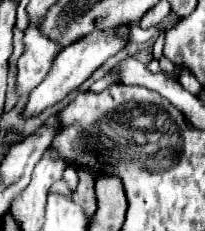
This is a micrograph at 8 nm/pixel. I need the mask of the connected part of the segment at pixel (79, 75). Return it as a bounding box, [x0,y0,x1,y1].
[22,30,126,118]

